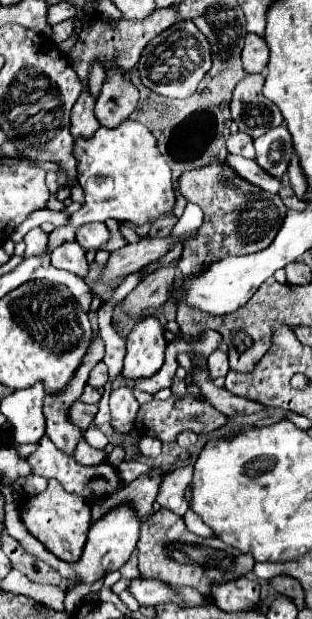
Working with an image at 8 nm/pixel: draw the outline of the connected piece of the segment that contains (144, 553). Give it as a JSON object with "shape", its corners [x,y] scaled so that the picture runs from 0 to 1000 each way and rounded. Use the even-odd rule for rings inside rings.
{"shape":[[[510,822],[471,842],[458,842],[439,887],[446,887],[446,922],[458,932],[510,935],[548,945],[606,945],[670,964],[676,964],[670,955],[676,942],[779,932],[811,919],[817,910],[811,900],[772,893],[766,887],[747,887],[740,880],[721,880],[696,868],[657,871],[612,861],[593,851],[587,835],[535,822]]]}

